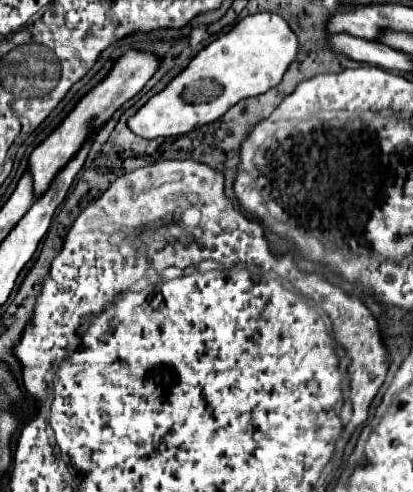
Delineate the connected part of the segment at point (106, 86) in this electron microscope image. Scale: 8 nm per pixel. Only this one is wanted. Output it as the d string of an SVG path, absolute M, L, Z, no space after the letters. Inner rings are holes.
M126 50L118 60L114 60L108 76L104 80L100 80L86 96L82 96L78 100L78 104L68 112L68 116L52 130L52 134L46 140L42 140L30 154L28 166L34 176L34 194L36 196L48 188L48 184L52 182L56 172L60 168L64 168L66 162L80 150L80 146L86 140L86 136L90 134L90 130L104 126L106 120L126 100L136 96L144 88L144 84L152 78L152 74L158 70L158 66L160 66L160 56L156 56L154 52L140 52L140 50Z

